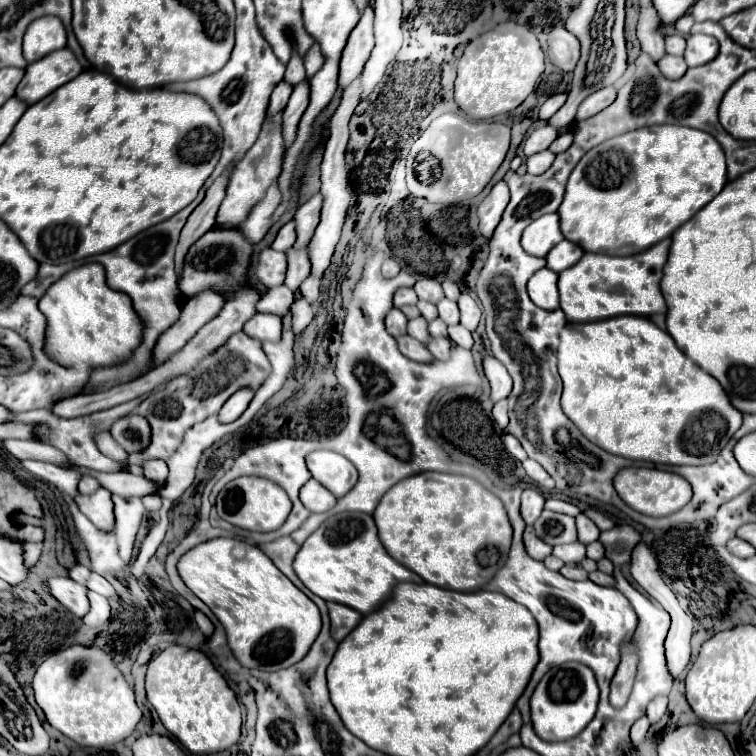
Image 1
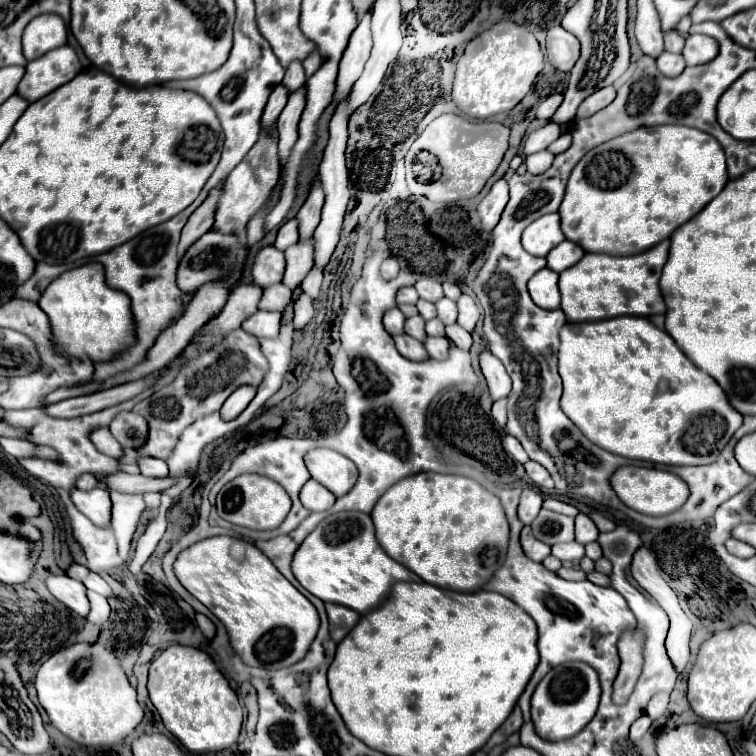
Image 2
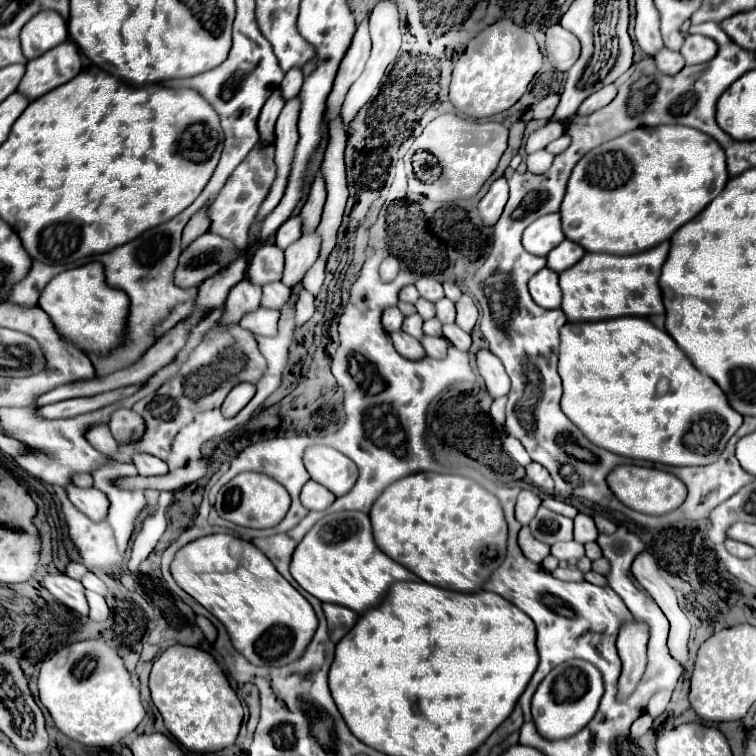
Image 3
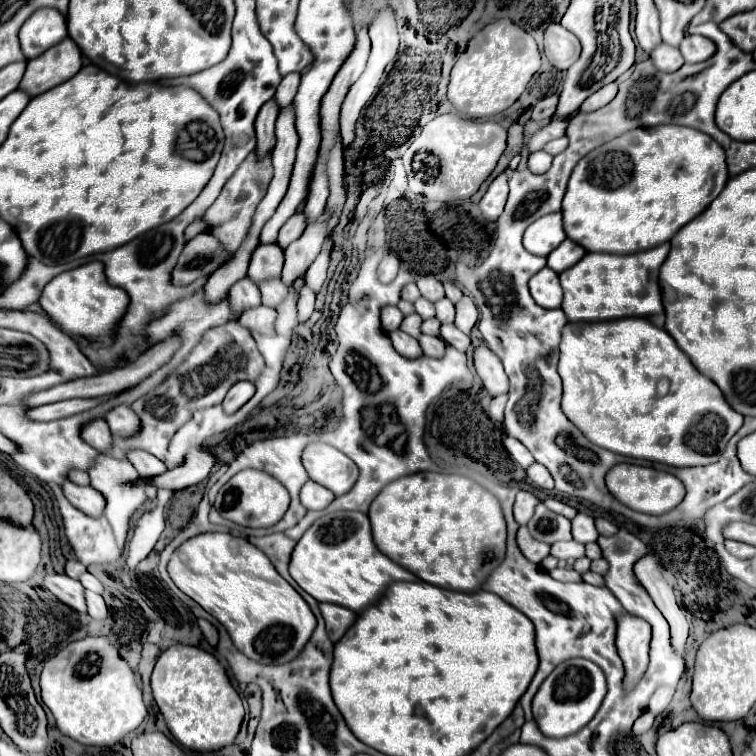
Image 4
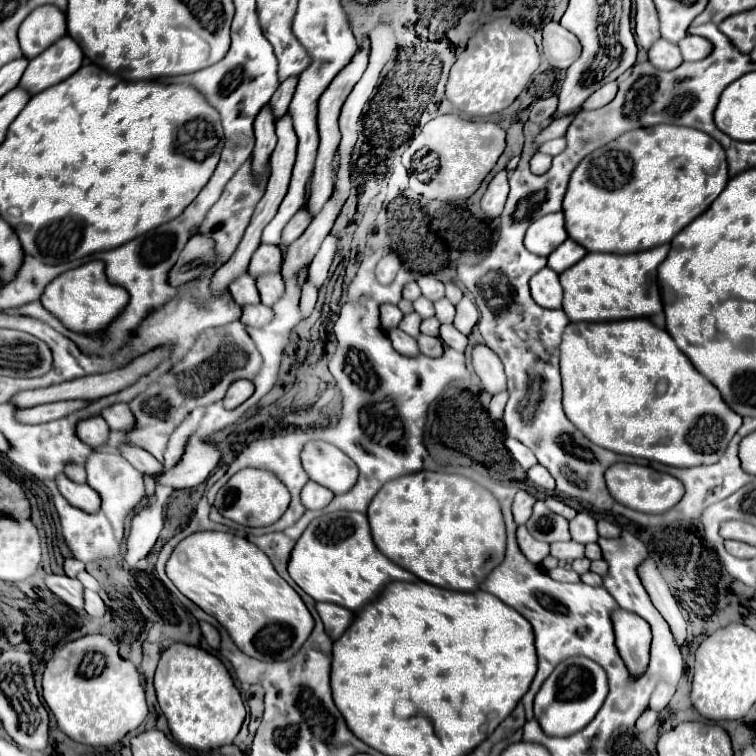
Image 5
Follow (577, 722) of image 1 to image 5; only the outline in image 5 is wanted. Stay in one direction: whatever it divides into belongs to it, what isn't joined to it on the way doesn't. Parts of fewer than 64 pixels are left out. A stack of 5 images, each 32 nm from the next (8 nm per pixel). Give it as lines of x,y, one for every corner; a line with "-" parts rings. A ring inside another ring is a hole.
572,656
560,662
538,690
534,698
534,716
548,736
568,736
582,730
596,716
606,694
606,672
590,658

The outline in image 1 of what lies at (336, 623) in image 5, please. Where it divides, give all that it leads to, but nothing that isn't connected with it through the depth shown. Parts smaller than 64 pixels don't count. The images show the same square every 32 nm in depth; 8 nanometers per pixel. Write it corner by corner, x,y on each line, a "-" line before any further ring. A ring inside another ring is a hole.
328,602
328,610
330,610
330,620
332,620
332,638
336,642
348,636
362,620
362,614
358,610
338,604
338,602

